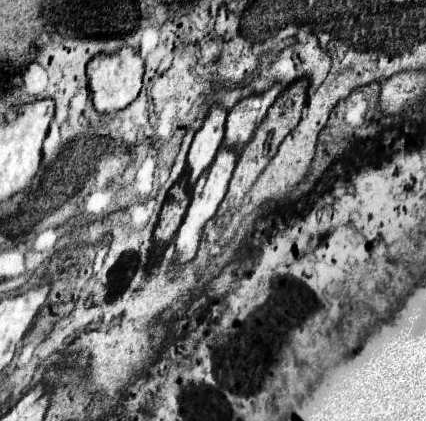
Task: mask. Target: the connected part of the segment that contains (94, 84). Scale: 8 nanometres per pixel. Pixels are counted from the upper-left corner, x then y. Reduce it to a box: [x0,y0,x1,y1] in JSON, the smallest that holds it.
[87,48,143,114]

